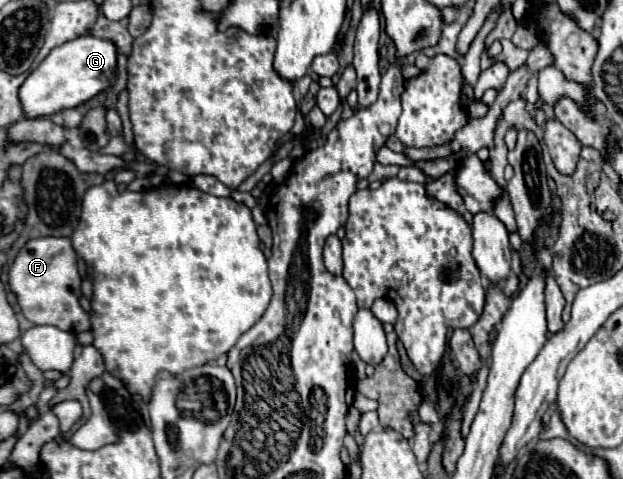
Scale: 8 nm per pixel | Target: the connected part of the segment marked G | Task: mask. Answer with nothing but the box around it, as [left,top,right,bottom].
[19,33,117,117]

